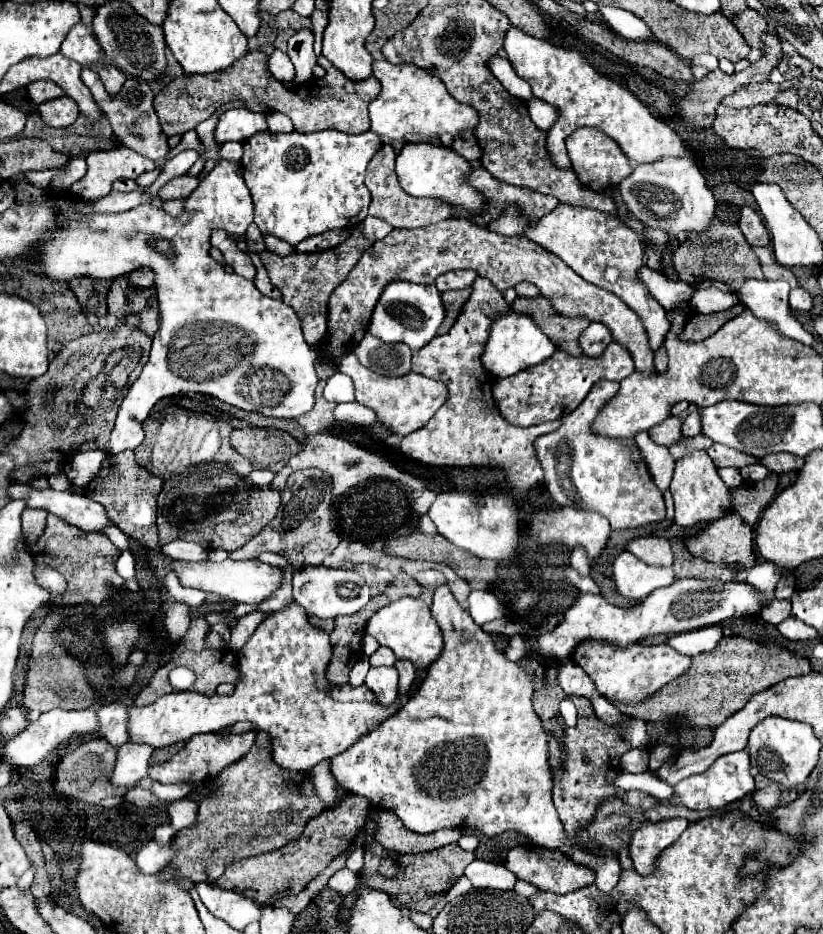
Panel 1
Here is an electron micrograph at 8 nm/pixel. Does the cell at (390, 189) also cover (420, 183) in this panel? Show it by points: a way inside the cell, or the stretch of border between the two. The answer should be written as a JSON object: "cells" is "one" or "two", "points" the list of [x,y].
{"cells":"two","points":[[396,154],[395,171],[403,191],[406,191],[413,197],[432,197],[438,200],[445,200],[451,205],[462,206],[463,209],[472,213]]}

